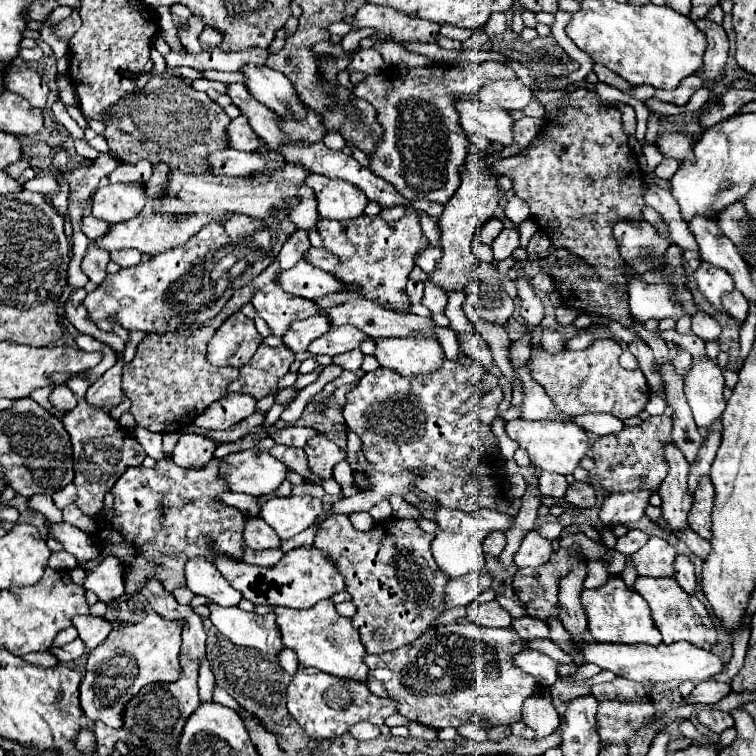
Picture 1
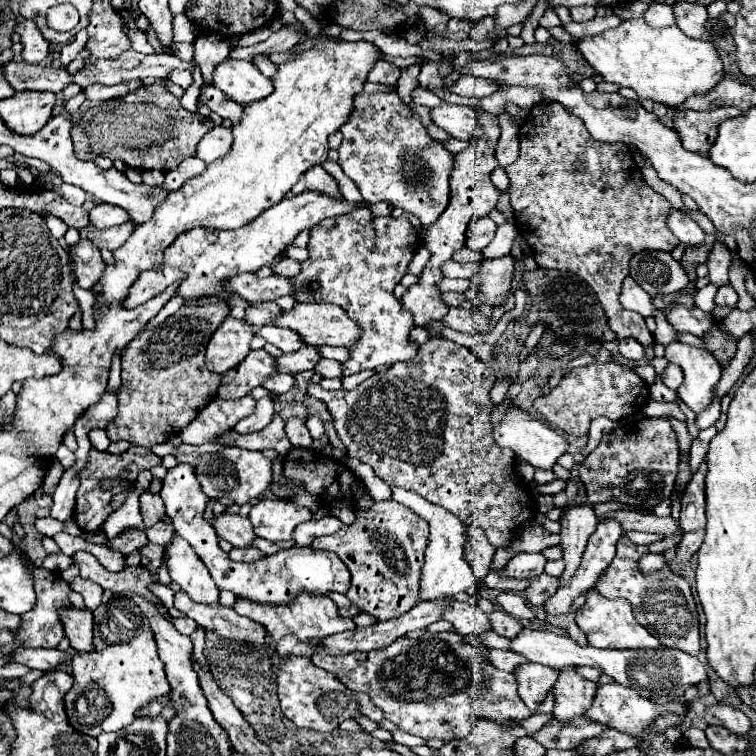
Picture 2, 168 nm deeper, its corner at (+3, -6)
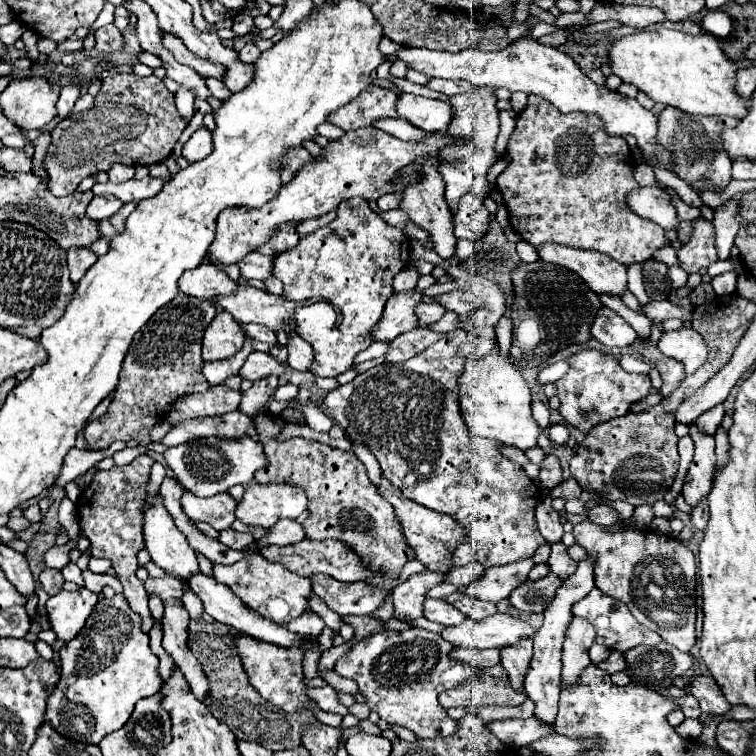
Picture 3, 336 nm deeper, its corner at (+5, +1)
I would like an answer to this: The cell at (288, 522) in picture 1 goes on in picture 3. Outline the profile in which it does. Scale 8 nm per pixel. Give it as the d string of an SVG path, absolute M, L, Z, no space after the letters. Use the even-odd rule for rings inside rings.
M250 484L238 502L236 518L246 526L270 528L282 518L298 518L306 510L306 494L288 484Z

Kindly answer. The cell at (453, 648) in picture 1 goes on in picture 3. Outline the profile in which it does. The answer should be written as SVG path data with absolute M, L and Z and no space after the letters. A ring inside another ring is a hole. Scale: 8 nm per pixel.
M410 628L404 632L380 632L360 640L344 658L336 662L334 670L336 674L358 684L366 704L382 720L404 726L418 738L446 738L458 730L458 722L446 714L438 702L438 696L440 692L464 682L466 676L476 674L476 668L450 658L454 648L456 646L444 642L440 634L422 628Z

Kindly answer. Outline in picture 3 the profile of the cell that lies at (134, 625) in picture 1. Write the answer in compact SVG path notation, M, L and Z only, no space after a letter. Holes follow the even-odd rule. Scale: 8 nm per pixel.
M116 594L114 598L102 596L98 600L80 634L72 642L64 644L64 648L60 650L60 662L62 678L48 698L46 720L50 720L54 730L70 736L76 742L98 744L106 734L118 730L128 722L134 704L140 698L154 696L164 684L158 670L158 656L150 650L150 638L142 630L142 618L138 618L138 614L130 610L130 604L122 594Z

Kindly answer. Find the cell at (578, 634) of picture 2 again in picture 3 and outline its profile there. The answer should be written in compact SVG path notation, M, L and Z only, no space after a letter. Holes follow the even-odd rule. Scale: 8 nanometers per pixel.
M594 643L593 647L590 647L588 653L591 661L596 664L608 658L610 649L606 648L606 646L600 646L599 644Z

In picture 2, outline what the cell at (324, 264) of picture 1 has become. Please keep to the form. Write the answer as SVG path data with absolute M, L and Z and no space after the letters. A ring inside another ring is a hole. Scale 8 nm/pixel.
M280 259L274 263L272 267L274 275L282 275L282 277L294 277L300 273L300 263L294 259Z

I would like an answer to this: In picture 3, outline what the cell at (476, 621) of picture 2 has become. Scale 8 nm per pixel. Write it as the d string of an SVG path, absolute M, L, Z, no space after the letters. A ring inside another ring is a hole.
M428 598L424 602L424 616L444 626L458 626L458 622L466 620L464 612L460 612L456 606L452 606L442 598Z

